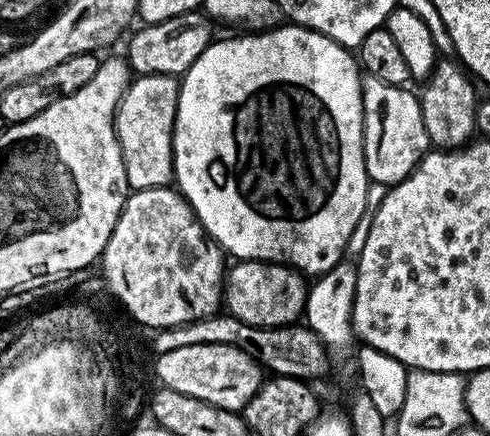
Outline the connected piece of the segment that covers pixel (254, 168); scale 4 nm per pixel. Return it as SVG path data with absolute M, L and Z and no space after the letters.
M284 23L274 29L248 31L240 36L244 37L228 37L225 41L213 40L212 44L206 47L206 51L202 51L202 55L194 59L194 67L182 74L172 137L174 185L180 196L188 202L188 206L196 212L196 217L208 236L229 258L241 261L274 261L277 265L291 265L293 269L315 279L341 261L345 256L344 248L351 243L360 220L362 225L369 212L370 178L364 162L362 70L357 58L343 45L318 31L306 29L303 25Z

